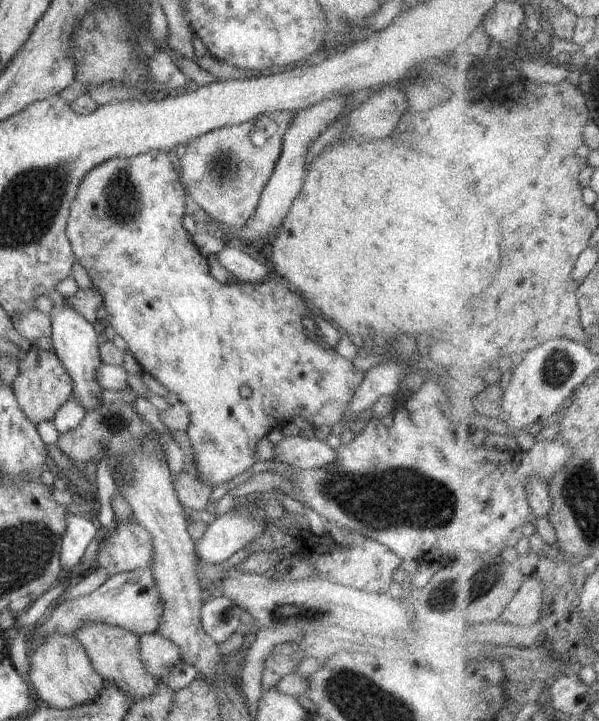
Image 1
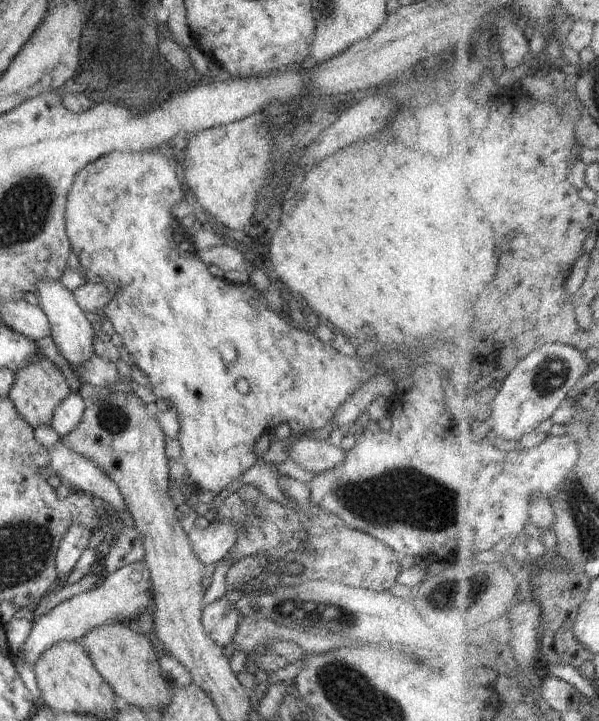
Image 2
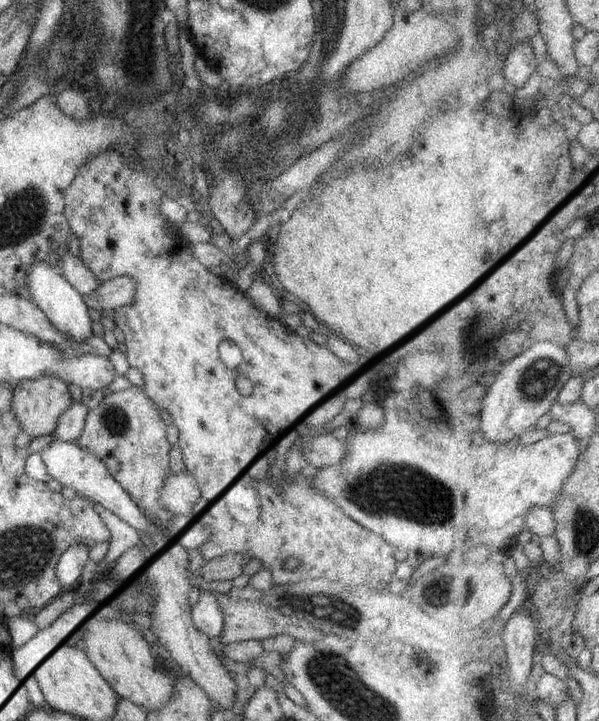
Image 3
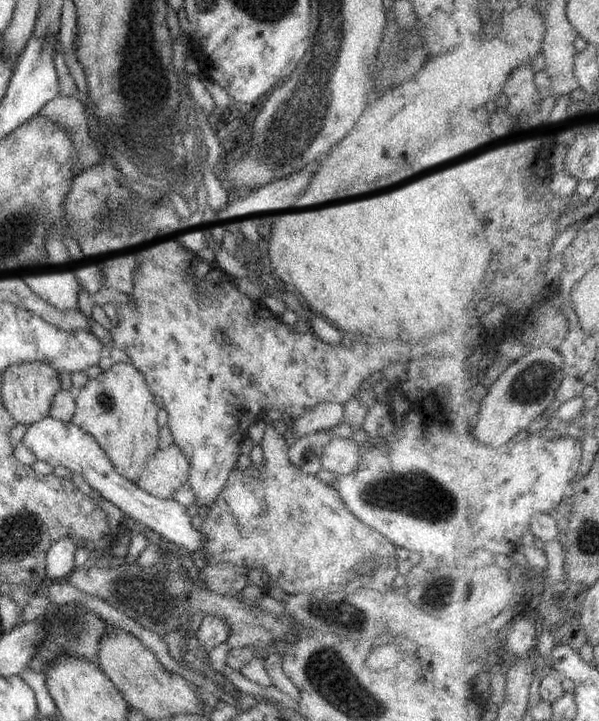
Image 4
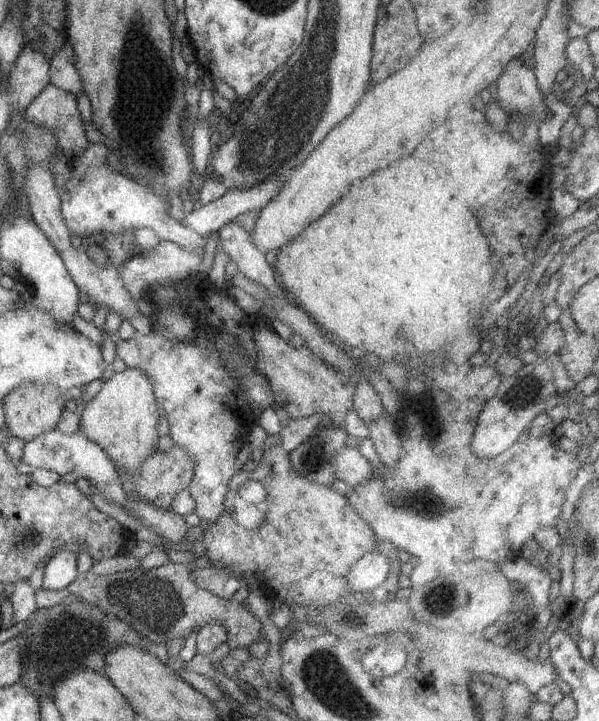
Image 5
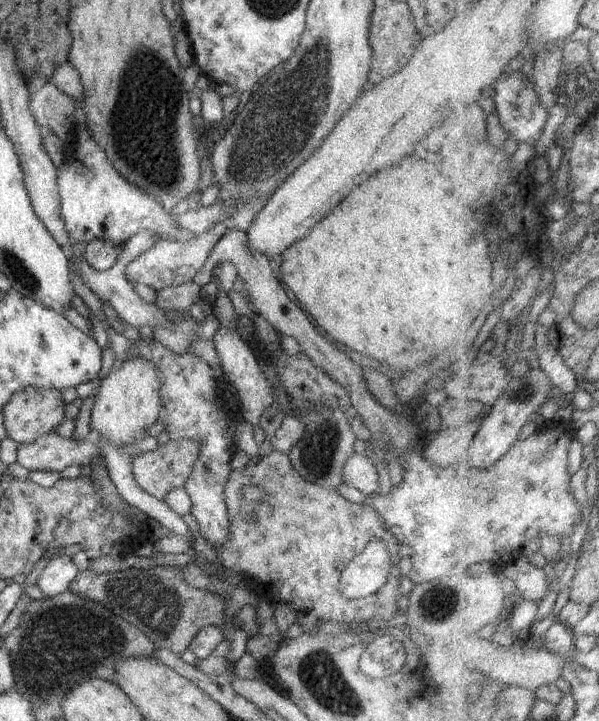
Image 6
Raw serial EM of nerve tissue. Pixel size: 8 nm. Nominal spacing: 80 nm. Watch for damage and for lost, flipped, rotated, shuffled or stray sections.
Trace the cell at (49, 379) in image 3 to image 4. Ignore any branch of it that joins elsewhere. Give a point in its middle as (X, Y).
(26, 389)

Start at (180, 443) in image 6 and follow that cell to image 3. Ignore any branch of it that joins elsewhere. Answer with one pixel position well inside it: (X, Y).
(176, 497)

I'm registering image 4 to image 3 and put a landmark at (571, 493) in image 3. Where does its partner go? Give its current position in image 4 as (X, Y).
(573, 492)

